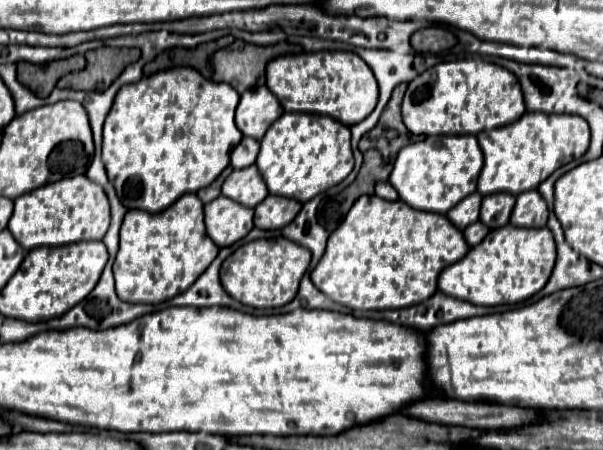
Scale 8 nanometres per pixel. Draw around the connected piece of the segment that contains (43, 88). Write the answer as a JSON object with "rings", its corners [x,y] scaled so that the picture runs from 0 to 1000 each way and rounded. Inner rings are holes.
{"rings":[[[124,120],[118,129],[104,129],[104,133],[88,133],[78,142],[32,138],[28,142],[28,169],[61,213],[78,218],[101,169],[108,169],[114,160],[138,156],[138,147],[141,147],[141,124],[134,124],[134,120]]]}

